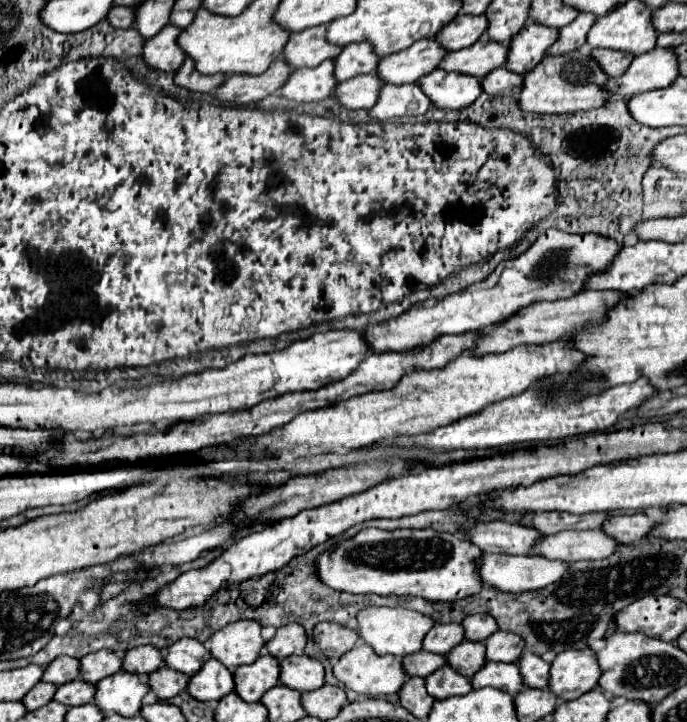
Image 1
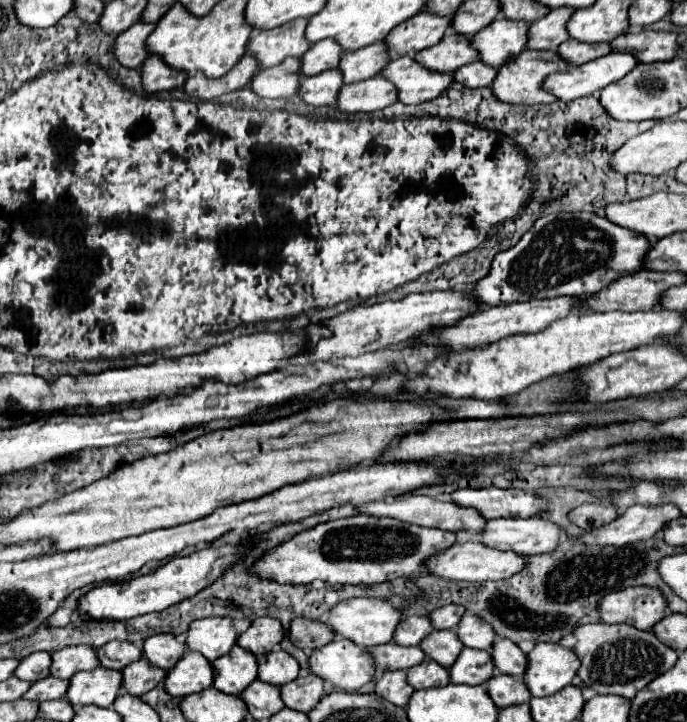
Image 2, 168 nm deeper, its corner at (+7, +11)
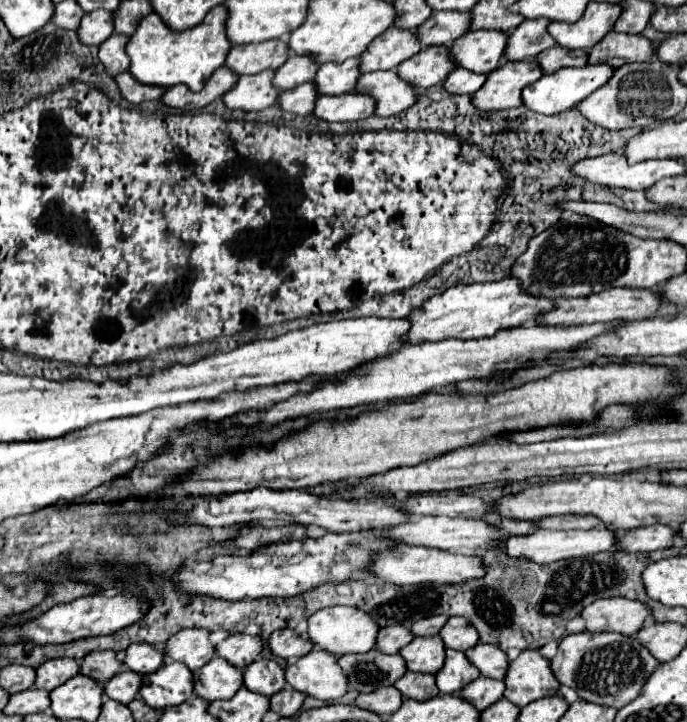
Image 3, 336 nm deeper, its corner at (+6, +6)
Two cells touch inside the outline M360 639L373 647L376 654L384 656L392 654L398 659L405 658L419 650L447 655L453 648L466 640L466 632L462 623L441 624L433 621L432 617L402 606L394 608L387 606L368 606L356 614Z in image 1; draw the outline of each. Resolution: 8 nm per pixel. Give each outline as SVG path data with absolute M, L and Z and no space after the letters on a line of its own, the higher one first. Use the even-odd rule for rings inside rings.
M368 606L362 608L361 611L356 614L355 619L359 624L360 639L362 641L373 647L373 650L375 650L379 656L392 654L398 659L405 658L405 656L409 656L423 649L425 636L431 631L433 625L436 624L432 617L402 606L394 608L387 606Z
M436 623L423 640L426 652L447 655L453 648L466 640L466 632L462 623Z

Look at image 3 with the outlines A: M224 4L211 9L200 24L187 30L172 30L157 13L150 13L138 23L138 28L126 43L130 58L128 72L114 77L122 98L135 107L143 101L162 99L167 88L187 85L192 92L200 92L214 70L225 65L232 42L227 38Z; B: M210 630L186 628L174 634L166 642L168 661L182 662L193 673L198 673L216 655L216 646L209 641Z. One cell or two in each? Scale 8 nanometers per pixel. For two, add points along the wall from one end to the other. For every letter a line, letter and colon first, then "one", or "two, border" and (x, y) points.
A: two, border (127, 72), (139, 83), (153, 84), (165, 89)
B: one

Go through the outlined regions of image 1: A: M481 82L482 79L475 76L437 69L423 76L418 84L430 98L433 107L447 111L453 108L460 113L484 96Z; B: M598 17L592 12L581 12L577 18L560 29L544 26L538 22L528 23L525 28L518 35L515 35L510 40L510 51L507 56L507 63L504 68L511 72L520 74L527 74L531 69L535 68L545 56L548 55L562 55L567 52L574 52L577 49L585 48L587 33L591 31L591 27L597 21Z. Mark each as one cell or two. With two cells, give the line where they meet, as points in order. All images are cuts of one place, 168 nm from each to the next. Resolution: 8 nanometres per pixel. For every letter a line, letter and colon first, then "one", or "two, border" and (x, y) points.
A: one
B: two, border (559, 29), (557, 39), (548, 48), (548, 54)

